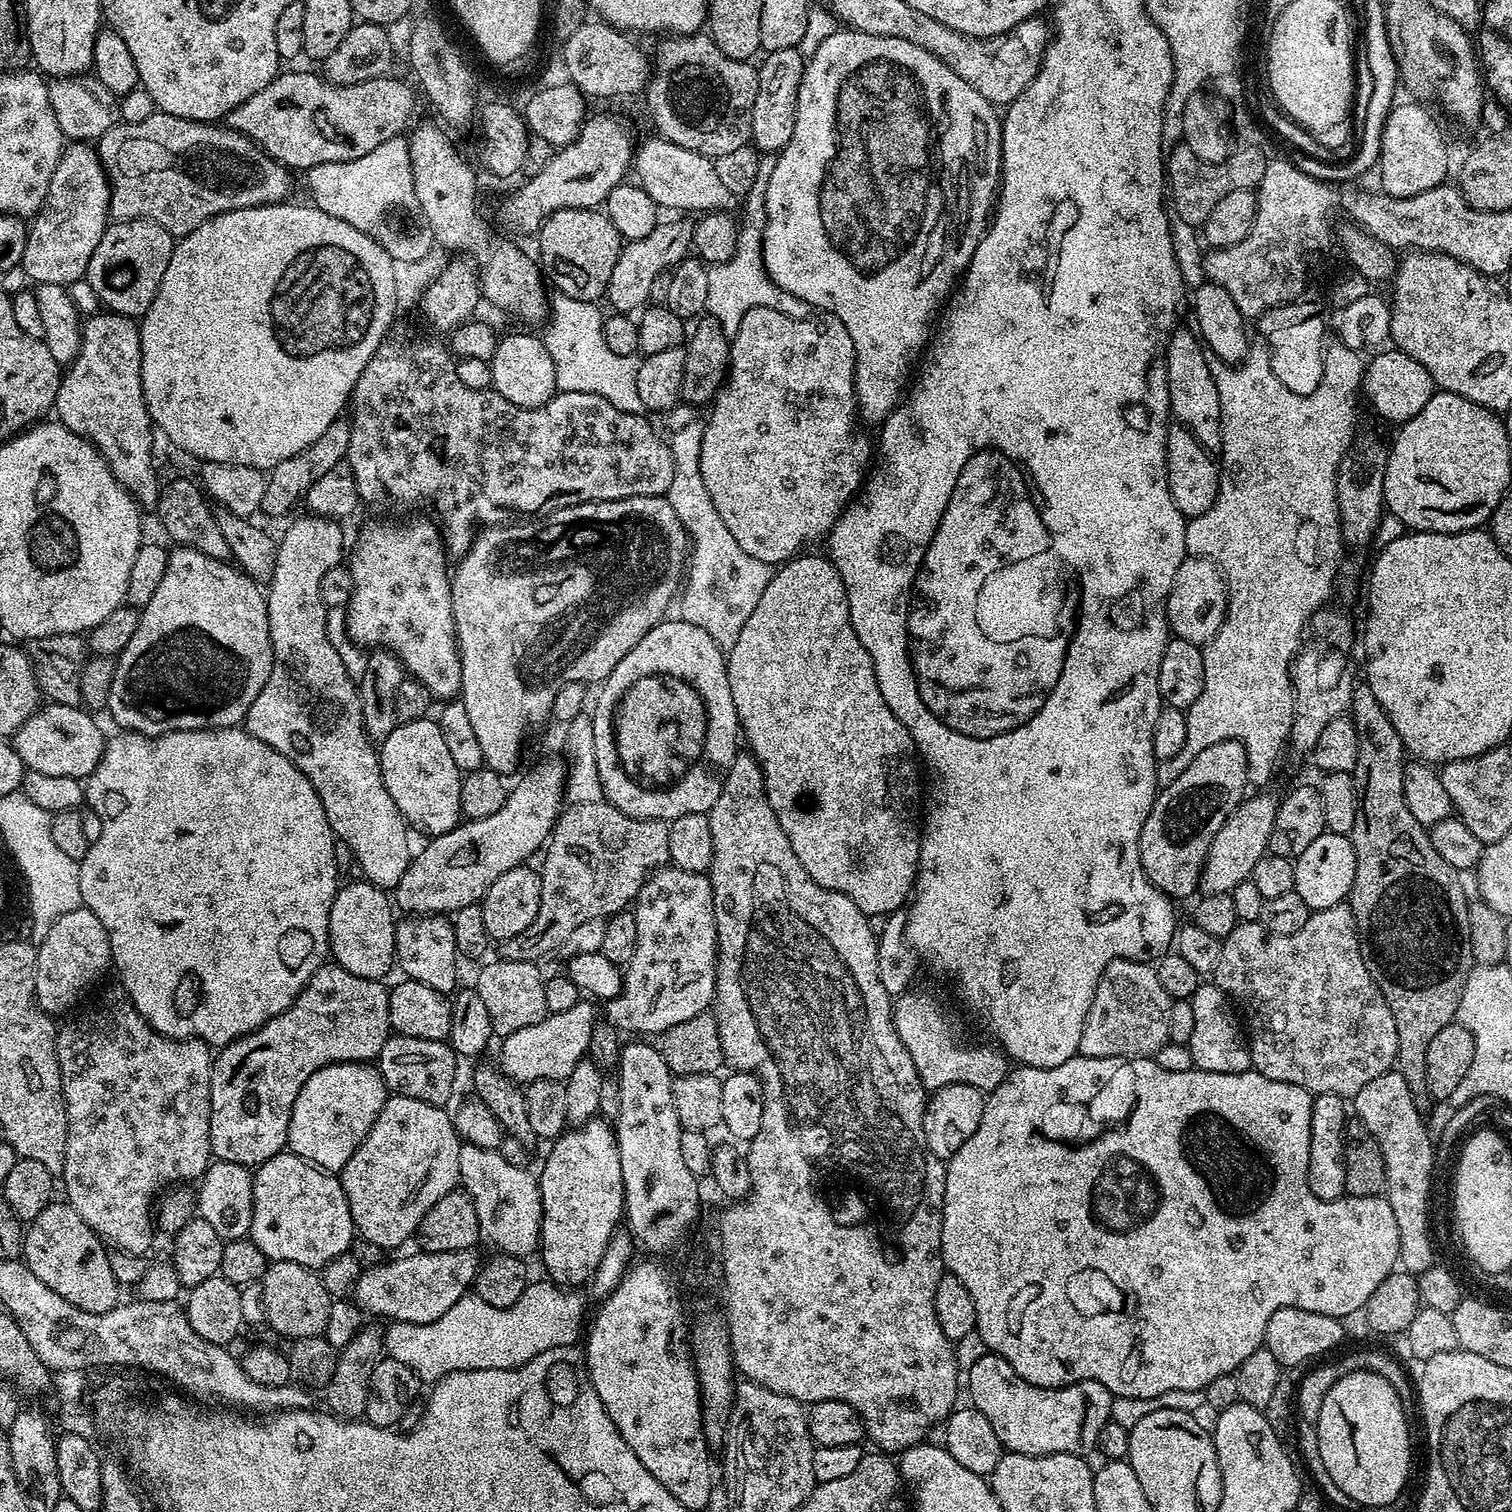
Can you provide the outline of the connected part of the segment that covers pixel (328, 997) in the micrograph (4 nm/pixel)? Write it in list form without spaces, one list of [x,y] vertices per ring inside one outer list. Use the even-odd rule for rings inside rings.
[[[325,962],[320,969],[308,980],[308,985],[296,996],[296,1001],[282,1014],[267,1020],[261,1028],[247,1032],[245,1036],[239,1036],[234,1042],[225,1044],[215,1053],[212,1062],[212,1077],[210,1078],[210,1146],[215,1159],[226,1162],[238,1162],[249,1166],[259,1166],[274,1158],[278,1153],[285,1151],[288,1143],[288,1127],[290,1126],[290,1114],[294,1110],[294,1098],[298,1098],[298,1090],[306,1086],[306,1078],[318,1070],[322,1070],[331,1064],[351,1064],[353,1062],[372,1062],[379,1057],[382,1046],[390,1035],[392,1023],[390,1022],[390,1006],[388,1005],[387,987],[379,980],[370,978],[358,978],[358,974],[350,974],[341,964]]]

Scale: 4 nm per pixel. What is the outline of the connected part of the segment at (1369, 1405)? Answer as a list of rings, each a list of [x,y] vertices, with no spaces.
[[[1367,1370],[1351,1372],[1339,1376],[1319,1397],[1320,1409],[1315,1422],[1318,1450],[1322,1466],[1326,1466],[1326,1474],[1334,1478],[1334,1486],[1338,1486],[1341,1497],[1349,1496],[1364,1508],[1384,1508],[1403,1494],[1412,1472],[1412,1444],[1408,1441],[1410,1416],[1404,1411],[1402,1393],[1394,1390],[1386,1378]]]

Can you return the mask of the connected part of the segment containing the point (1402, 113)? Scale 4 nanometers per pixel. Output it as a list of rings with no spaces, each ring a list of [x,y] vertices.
[[[1397,103],[1388,113],[1382,130],[1379,172],[1379,191],[1394,198],[1410,198],[1434,190],[1449,179],[1448,144],[1435,118],[1422,105]]]

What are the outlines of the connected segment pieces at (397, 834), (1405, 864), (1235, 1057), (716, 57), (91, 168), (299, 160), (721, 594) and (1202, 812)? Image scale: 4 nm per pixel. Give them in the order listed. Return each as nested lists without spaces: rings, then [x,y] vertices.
[[[305,515],[298,517],[285,530],[284,537],[280,536],[276,545],[277,560],[274,562],[272,578],[266,584],[272,669],[270,678],[266,678],[266,686],[262,686],[262,694],[254,698],[242,724],[251,736],[266,742],[266,746],[278,750],[278,754],[290,758],[290,762],[294,762],[302,774],[306,774],[322,802],[322,810],[326,810],[326,818],[337,841],[345,844],[352,851],[354,863],[362,866],[363,879],[378,888],[394,890],[402,874],[406,874],[408,863],[414,855],[413,849],[408,849],[410,825],[398,806],[394,806],[394,798],[390,798],[390,790],[386,790],[384,785],[380,753],[364,729],[357,681],[346,670],[346,666],[342,666],[338,650],[334,650],[328,641],[326,618],[329,608],[322,602],[320,593],[320,583],[326,570],[338,566],[345,559],[344,532],[335,519]]]
[[[1360,682],[1352,690],[1350,718],[1358,730],[1358,762],[1352,773],[1356,791],[1356,817],[1350,839],[1356,855],[1356,873],[1350,897],[1350,907],[1360,936],[1362,962],[1370,970],[1370,978],[1382,990],[1386,1006],[1396,1019],[1398,1034],[1398,1071],[1404,1075],[1412,1095],[1420,1098],[1427,1093],[1426,1054],[1434,1034],[1456,1020],[1458,1002],[1473,970],[1468,925],[1469,897],[1464,897],[1457,869],[1452,868],[1434,850],[1429,829],[1410,814],[1404,797],[1404,765],[1406,749],[1394,722],[1386,718],[1382,702],[1374,698],[1367,682]]]
[[[1201,982],[1191,1001],[1194,1006],[1194,1030],[1190,1033],[1188,1049],[1192,1055],[1193,1065],[1201,1072],[1214,1074],[1238,1074],[1249,1071],[1252,1068],[1250,1044],[1242,1031],[1237,1009],[1230,997],[1215,982]]]
[[[676,34],[671,38],[664,38],[660,45],[656,48],[656,56],[654,52],[654,67],[650,72],[650,79],[646,89],[646,97],[648,96],[648,112],[652,115],[652,124],[657,133],[663,136],[665,140],[674,142],[678,146],[686,146],[686,150],[694,150],[703,156],[711,156],[713,158],[722,154],[733,153],[739,147],[747,145],[752,138],[752,111],[754,110],[754,98],[758,94],[758,78],[756,77],[757,69],[753,67],[749,61],[735,60],[734,58],[726,58],[726,54],[722,54],[722,50],[718,50],[716,43],[712,41],[712,37],[707,34]]]
[[[88,142],[69,143],[56,163],[44,205],[40,207],[35,216],[31,217],[26,246],[19,262],[19,267],[24,268],[25,274],[32,279],[33,285],[62,284],[67,286],[87,277],[90,254],[94,254],[98,242],[102,242],[102,234],[110,223],[108,207],[111,197],[112,186],[104,170],[104,163],[100,160],[99,151]]]
[[[284,70],[228,113],[226,124],[248,136],[267,156],[289,170],[341,164],[362,158],[382,142],[409,131],[417,96],[409,84],[395,80],[392,74],[357,84],[331,84],[320,74]]]
[[[697,418],[686,426],[675,429],[670,436],[670,447],[674,458],[674,482],[670,482],[670,490],[666,493],[670,506],[674,506],[674,514],[682,522],[682,526],[688,531],[690,537],[690,555],[686,560],[686,579],[682,584],[682,591],[678,596],[678,608],[680,604],[679,619],[698,626],[698,630],[706,630],[710,638],[719,648],[725,650],[732,648],[734,642],[738,642],[738,634],[742,626],[750,619],[750,614],[758,607],[758,601],[762,599],[762,593],[766,586],[770,586],[773,565],[766,562],[758,562],[758,558],[746,554],[738,542],[734,542],[734,534],[726,530],[726,522],[718,518],[718,510],[714,510],[714,502],[710,502],[710,494],[706,490],[706,482],[702,482],[702,436],[705,434],[705,421]]]
[[[1236,740],[1214,742],[1174,778],[1159,789],[1154,806],[1142,826],[1140,861],[1149,882],[1169,898],[1188,896],[1200,886],[1200,871],[1210,842],[1222,822],[1245,799],[1248,783],[1246,750]]]

